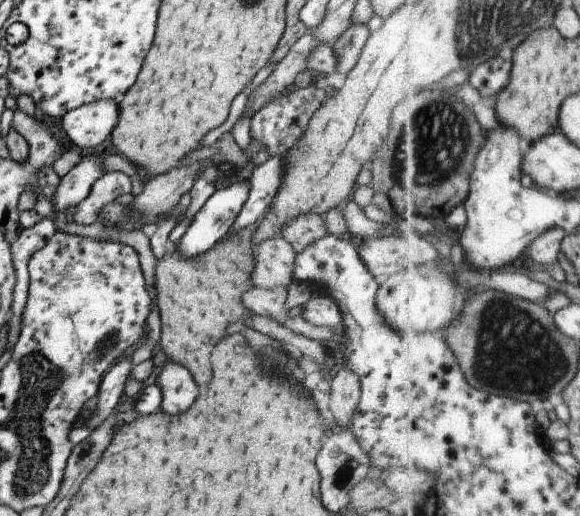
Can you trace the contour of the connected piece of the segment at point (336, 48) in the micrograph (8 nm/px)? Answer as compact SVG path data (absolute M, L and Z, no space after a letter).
M349 23L349 27L335 42L328 45L336 57L336 71L347 75L355 67L362 47L370 36L367 24Z

